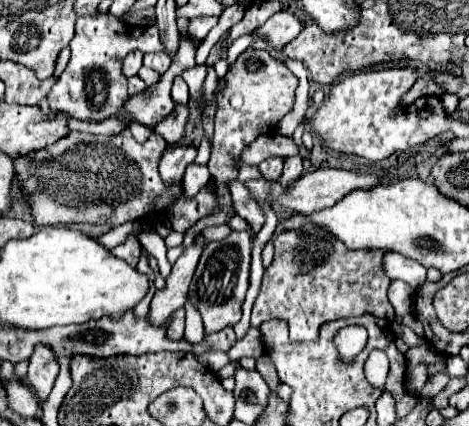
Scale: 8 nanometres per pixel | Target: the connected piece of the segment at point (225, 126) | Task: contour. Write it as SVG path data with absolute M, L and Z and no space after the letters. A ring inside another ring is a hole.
M248 49L244 51L234 65L230 65L226 77L218 79L218 113L214 117L214 141L212 141L212 155L208 161L210 173L216 179L218 189L218 211L202 217L185 233L182 243L184 248L193 244L197 234L212 225L228 223L228 217L234 215L232 197L228 191L228 183L238 179L238 165L242 163L242 151L256 141L262 133L268 133L272 127L280 123L280 119L292 111L294 91L298 87L298 77L280 61L274 59L268 51Z

